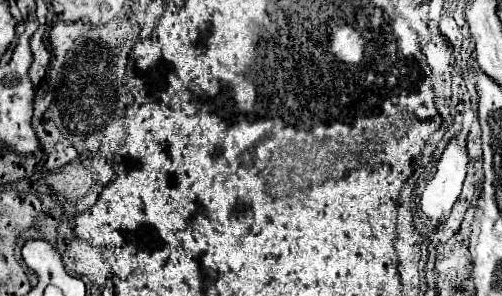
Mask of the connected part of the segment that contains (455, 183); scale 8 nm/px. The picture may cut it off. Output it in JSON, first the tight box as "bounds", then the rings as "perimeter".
{"bounds":[421,136,467,224],"perimeter":[[[457,136],[451,138],[451,142],[439,158],[433,180],[425,186],[421,194],[421,210],[435,224],[449,216],[455,200],[459,198],[461,186],[467,176],[467,164],[467,142],[459,140]]]}

